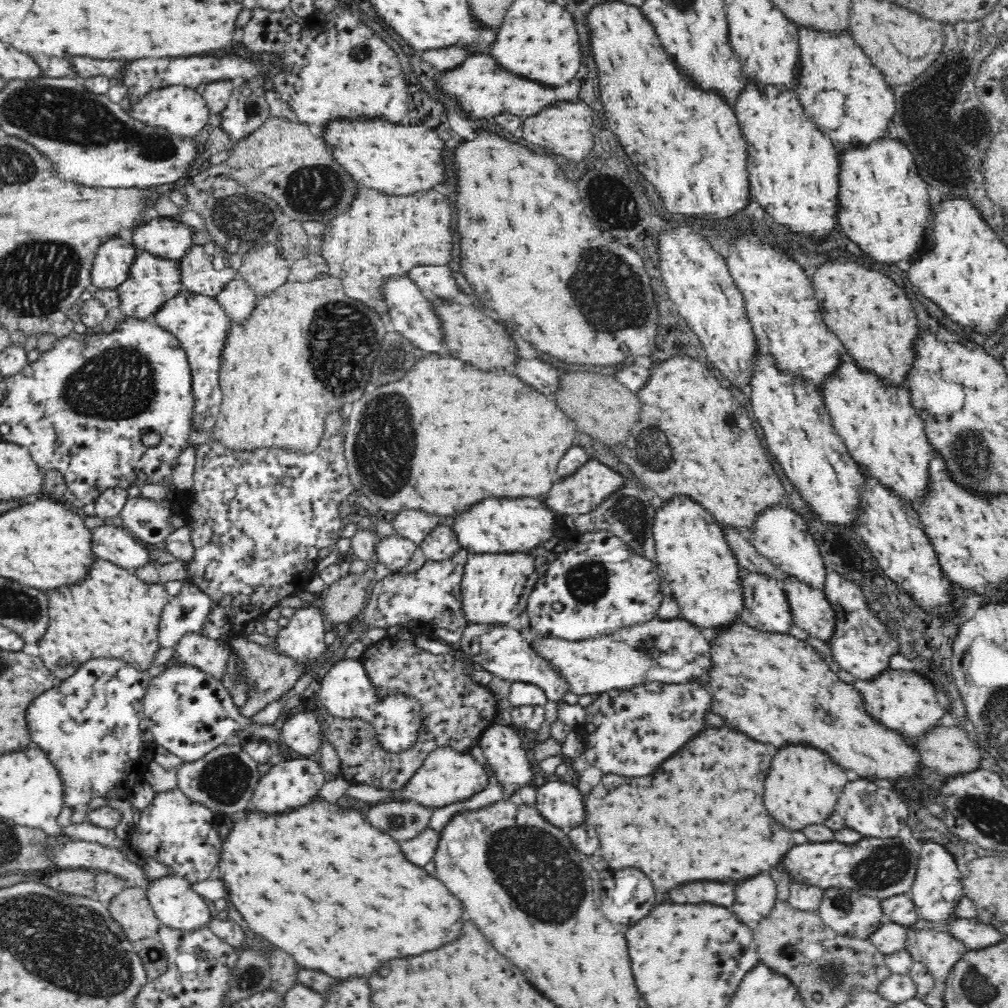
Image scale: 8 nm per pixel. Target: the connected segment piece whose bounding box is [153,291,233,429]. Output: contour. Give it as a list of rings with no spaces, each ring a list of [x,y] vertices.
[[[188,291],[181,292],[171,298],[153,316],[158,326],[170,331],[181,342],[186,351],[193,374],[194,394],[197,395],[197,421],[198,429],[210,428],[218,417],[223,401],[220,369],[222,355],[230,336],[231,318],[226,314],[217,297],[207,297]]]

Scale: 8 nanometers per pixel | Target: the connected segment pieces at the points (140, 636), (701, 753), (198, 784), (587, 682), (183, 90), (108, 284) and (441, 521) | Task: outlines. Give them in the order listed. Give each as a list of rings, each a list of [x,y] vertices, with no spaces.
[[[98,558],[89,580],[70,589],[48,592],[50,597],[50,628],[39,642],[40,656],[58,682],[70,680],[88,661],[96,658],[116,658],[131,664],[139,671],[149,671],[154,666],[160,645],[162,614],[171,597],[164,584],[148,584],[134,572],[124,570],[111,562]]]
[[[724,726],[710,727],[705,732],[693,738],[686,750],[678,750],[670,762],[662,764],[662,770],[656,770],[648,778],[603,775],[585,800],[586,824],[598,832],[600,850],[608,866],[615,871],[640,868],[650,876],[658,892],[670,892],[676,886],[698,880],[740,882],[760,872],[769,874],[793,846],[792,832],[778,826],[762,802],[764,780],[778,750]]]
[[[243,743],[221,744],[202,760],[182,763],[178,769],[179,789],[194,802],[202,803],[226,820],[244,813],[254,790],[261,779],[256,763],[247,753]]]
[[[658,618],[654,619],[654,622],[648,622],[644,626],[634,626],[633,629],[621,629],[618,633],[614,634],[612,637],[598,637],[595,639],[590,639],[586,642],[564,642],[564,641],[551,641],[551,640],[541,640],[540,637],[529,638],[530,644],[535,651],[546,658],[549,658],[555,666],[559,666],[566,676],[566,679],[570,681],[570,687],[574,694],[600,694],[607,691],[613,691],[614,689],[619,690],[629,690],[636,686],[647,685],[650,682],[660,682],[662,685],[682,685],[688,682],[703,682],[705,683],[710,676],[708,672],[712,672],[712,668],[716,668],[716,662],[713,661],[712,647],[709,643],[708,633],[703,632],[695,625],[690,622],[686,622],[684,619],[672,620],[672,622],[664,622]]]
[[[188,86],[159,87],[156,90],[148,90],[144,94],[138,94],[138,98],[133,98],[131,94],[128,94],[121,105],[135,121],[185,138],[196,137],[208,122],[209,110],[202,95]]]
[[[120,237],[105,242],[94,263],[94,286],[102,290],[117,290],[129,280],[132,265],[139,252],[133,243]]]
[[[421,510],[398,513],[391,517],[390,520],[390,532],[409,538],[416,546],[421,546],[426,538],[432,536],[434,530],[443,526],[453,529],[455,523],[454,517],[428,514]]]

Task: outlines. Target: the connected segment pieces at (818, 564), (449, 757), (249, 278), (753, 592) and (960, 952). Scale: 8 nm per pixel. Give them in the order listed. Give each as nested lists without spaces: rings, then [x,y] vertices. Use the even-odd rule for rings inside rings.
[[[788,506],[767,510],[761,514],[757,522],[757,533],[749,536],[746,532],[740,532],[762,554],[782,570],[796,576],[803,585],[808,585],[816,590],[825,590],[827,583],[827,566],[816,541],[812,538],[809,526],[797,512]]]
[[[450,747],[442,748],[434,750],[429,758],[426,758],[398,794],[406,798],[402,801],[418,803],[431,809],[441,809],[482,792],[486,788],[486,778],[484,766],[478,764],[471,755],[459,754]]]
[[[266,245],[243,255],[243,265],[238,270],[238,276],[248,283],[258,298],[262,298],[291,280],[291,266],[292,263],[279,254],[277,246]]]
[[[746,572],[742,577],[745,587],[742,624],[758,634],[789,634],[796,622],[788,591],[778,579],[766,575]]]
[[[908,926],[907,948],[913,959],[923,962],[938,986],[948,985],[953,970],[972,949],[947,929]]]

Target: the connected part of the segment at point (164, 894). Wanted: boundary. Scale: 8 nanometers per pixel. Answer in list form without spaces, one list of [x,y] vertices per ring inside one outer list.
[[[177,874],[156,879],[147,894],[162,926],[194,932],[205,929],[214,920],[201,894]]]

